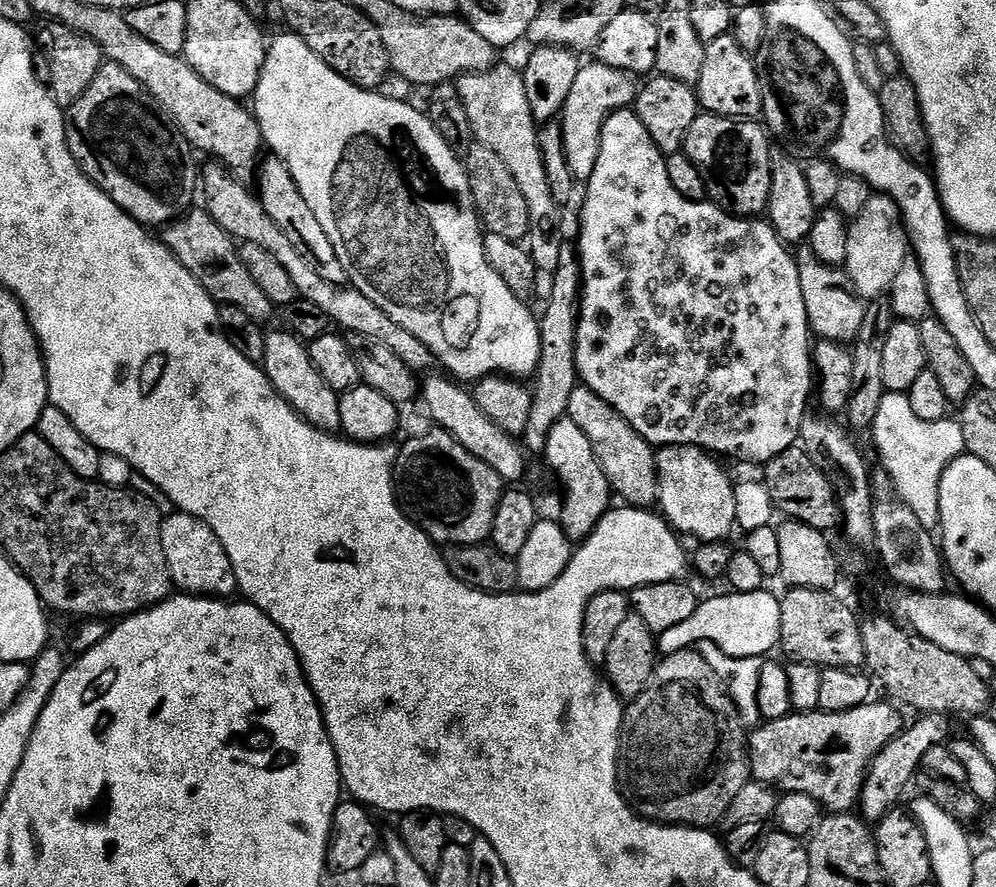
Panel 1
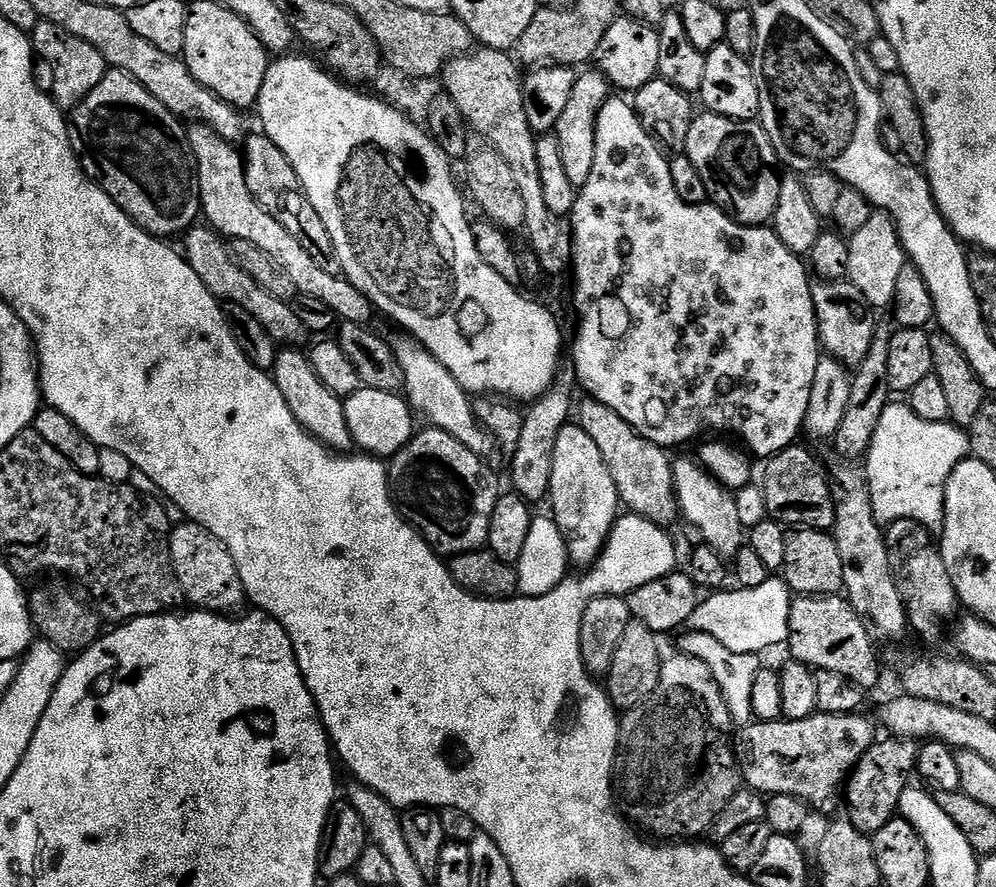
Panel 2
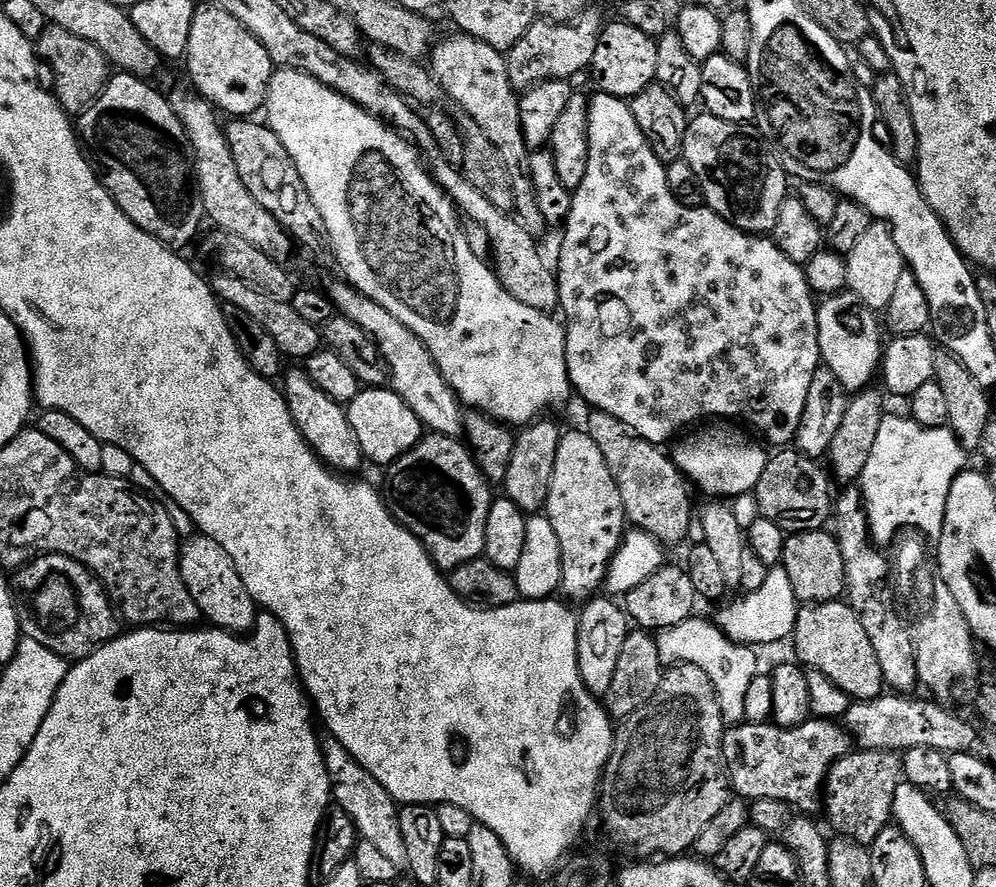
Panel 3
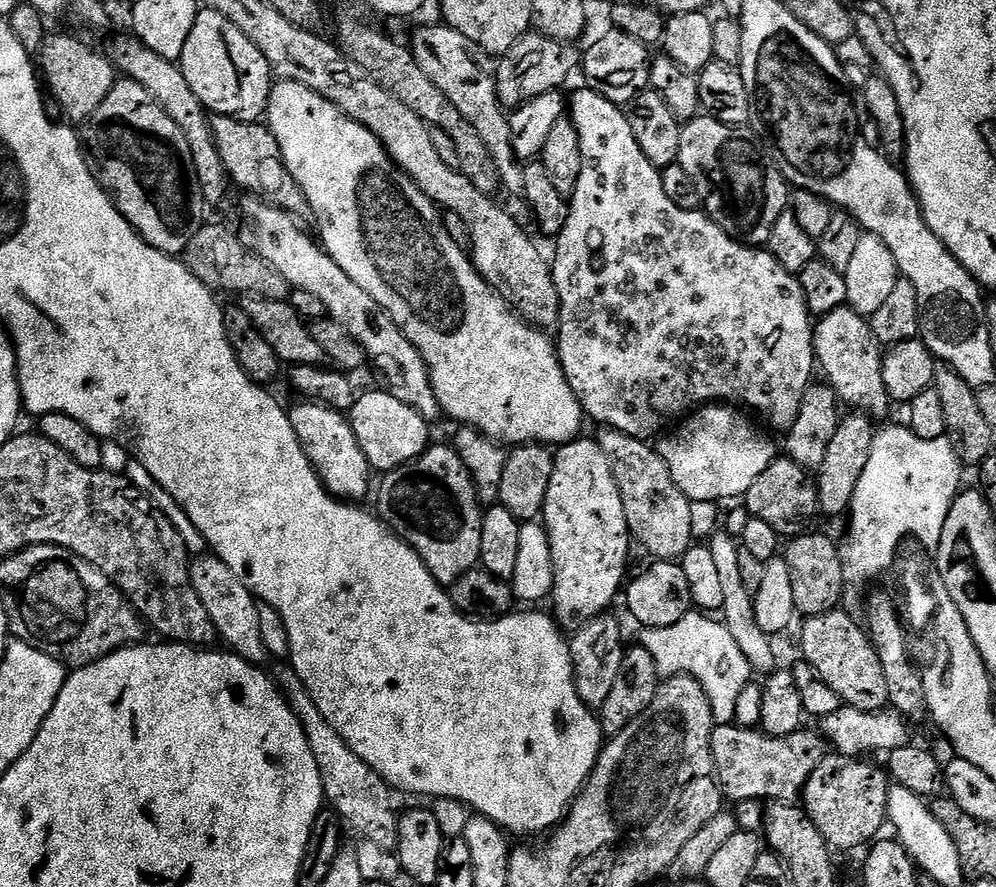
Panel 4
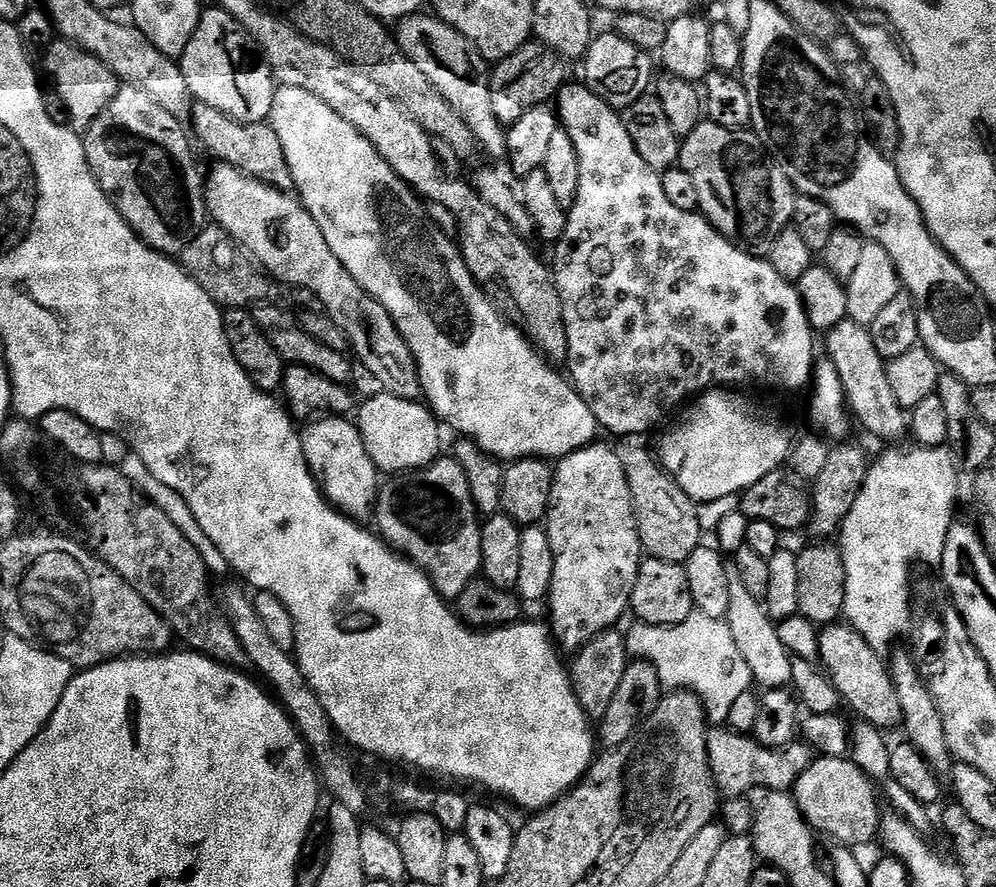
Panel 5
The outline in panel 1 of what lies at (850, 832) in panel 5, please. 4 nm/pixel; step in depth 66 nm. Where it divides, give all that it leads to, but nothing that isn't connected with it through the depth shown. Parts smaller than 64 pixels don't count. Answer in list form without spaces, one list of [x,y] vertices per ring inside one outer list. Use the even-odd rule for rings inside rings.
[[[929,712],[919,717],[917,724],[909,723],[907,727],[893,738],[876,757],[860,792],[858,812],[865,821],[878,822],[897,807],[904,796],[904,791],[912,784],[916,771],[921,771],[930,746],[948,744],[953,735],[953,717],[943,712]],[[912,724],[912,725],[911,725]],[[949,735],[949,736],[948,736]]]

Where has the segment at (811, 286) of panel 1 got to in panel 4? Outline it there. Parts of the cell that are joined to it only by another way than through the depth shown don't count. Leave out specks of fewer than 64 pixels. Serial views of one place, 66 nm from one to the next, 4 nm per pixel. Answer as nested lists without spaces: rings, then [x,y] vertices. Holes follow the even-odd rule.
[[[847,306],[834,310],[815,321],[812,341],[822,372],[824,368],[823,379],[832,385],[841,401],[845,405],[853,404],[853,409],[871,416],[873,421],[880,422],[888,412],[890,401],[886,382],[882,378],[884,352],[878,338],[874,338],[869,317],[858,314]]]

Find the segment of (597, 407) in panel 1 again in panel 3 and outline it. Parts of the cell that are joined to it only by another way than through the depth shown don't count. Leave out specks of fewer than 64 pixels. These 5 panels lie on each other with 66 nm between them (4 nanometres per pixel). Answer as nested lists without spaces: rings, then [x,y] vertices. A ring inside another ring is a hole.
[[[595,410],[587,414],[587,434],[594,438],[598,450],[602,450],[602,458],[606,458],[612,477],[616,479],[627,523],[633,529],[650,534],[661,546],[682,543],[688,531],[694,528],[694,508],[692,512],[689,481],[676,467],[675,459],[669,453],[667,456],[661,445],[651,444],[630,431],[618,418]]]

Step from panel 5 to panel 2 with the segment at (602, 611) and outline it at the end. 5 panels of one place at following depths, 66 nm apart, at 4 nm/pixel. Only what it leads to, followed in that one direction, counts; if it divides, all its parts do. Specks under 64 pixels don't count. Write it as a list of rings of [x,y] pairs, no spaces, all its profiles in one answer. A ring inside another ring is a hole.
[[[575,422],[568,423],[558,434],[558,442],[554,442],[554,470],[550,474],[550,505],[552,504],[551,519],[555,520],[558,530],[562,530],[562,538],[568,547],[568,558],[573,565],[584,564],[591,566],[600,553],[604,550],[604,544],[608,535],[612,533],[618,519],[618,511],[621,507],[620,495],[614,486],[614,478],[610,478],[610,470],[606,462],[602,462],[602,454],[598,445],[592,441],[590,434],[582,430]]]

